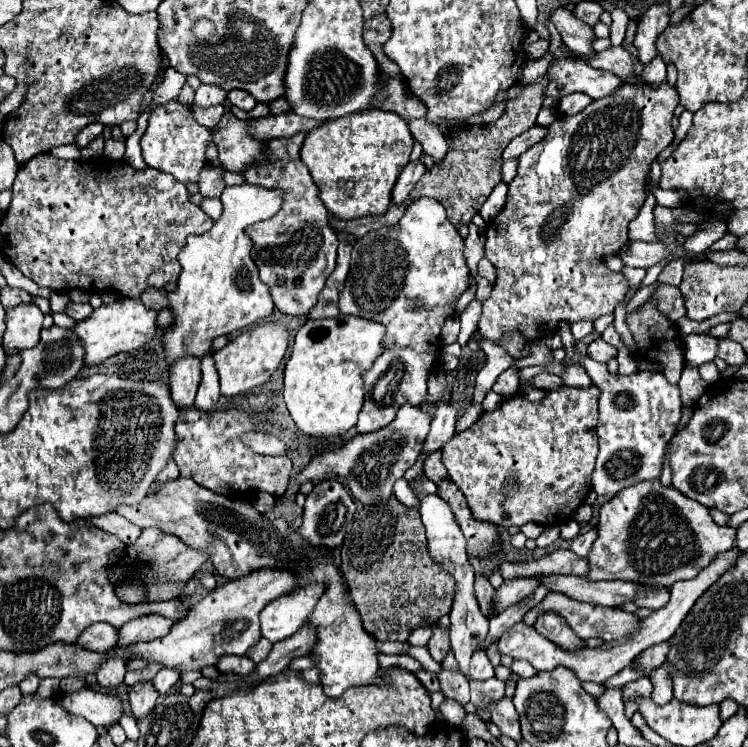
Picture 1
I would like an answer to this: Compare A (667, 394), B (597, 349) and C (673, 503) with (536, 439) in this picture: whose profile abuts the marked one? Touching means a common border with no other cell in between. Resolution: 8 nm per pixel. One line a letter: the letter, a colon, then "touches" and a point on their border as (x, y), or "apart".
A: touches (596, 434)
B: apart
C: apart

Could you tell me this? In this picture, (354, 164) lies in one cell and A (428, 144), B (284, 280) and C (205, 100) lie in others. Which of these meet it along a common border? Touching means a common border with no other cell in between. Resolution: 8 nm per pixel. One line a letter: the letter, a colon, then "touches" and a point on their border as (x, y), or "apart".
A: touches (409, 130)
B: touches (311, 176)
C: apart

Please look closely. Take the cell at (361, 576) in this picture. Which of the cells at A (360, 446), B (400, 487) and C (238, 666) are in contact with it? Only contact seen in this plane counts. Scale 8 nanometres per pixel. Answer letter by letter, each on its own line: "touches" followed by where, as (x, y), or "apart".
A: touches (376, 501)
B: touches (404, 503)
C: apart

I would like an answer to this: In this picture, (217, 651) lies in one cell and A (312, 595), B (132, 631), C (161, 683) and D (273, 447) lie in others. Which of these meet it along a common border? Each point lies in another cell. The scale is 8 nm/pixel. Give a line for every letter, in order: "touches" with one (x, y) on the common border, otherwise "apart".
A: touches (265, 606)
B: touches (153, 639)
C: touches (172, 668)
D: apart

